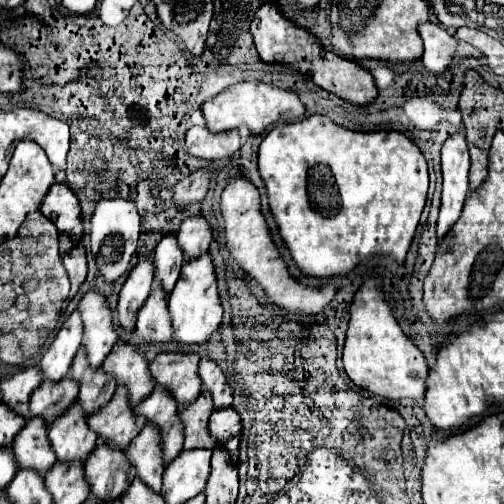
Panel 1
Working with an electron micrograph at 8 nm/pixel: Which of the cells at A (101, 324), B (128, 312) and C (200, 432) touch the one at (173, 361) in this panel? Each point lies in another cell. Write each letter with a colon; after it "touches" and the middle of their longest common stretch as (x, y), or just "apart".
A: apart
B: apart
C: touches (192, 401)

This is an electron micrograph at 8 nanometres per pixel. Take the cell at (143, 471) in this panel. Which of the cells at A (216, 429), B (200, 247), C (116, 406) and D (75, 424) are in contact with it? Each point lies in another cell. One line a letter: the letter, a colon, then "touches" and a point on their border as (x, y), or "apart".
A: apart
B: apart
C: touches (135, 436)
D: apart

